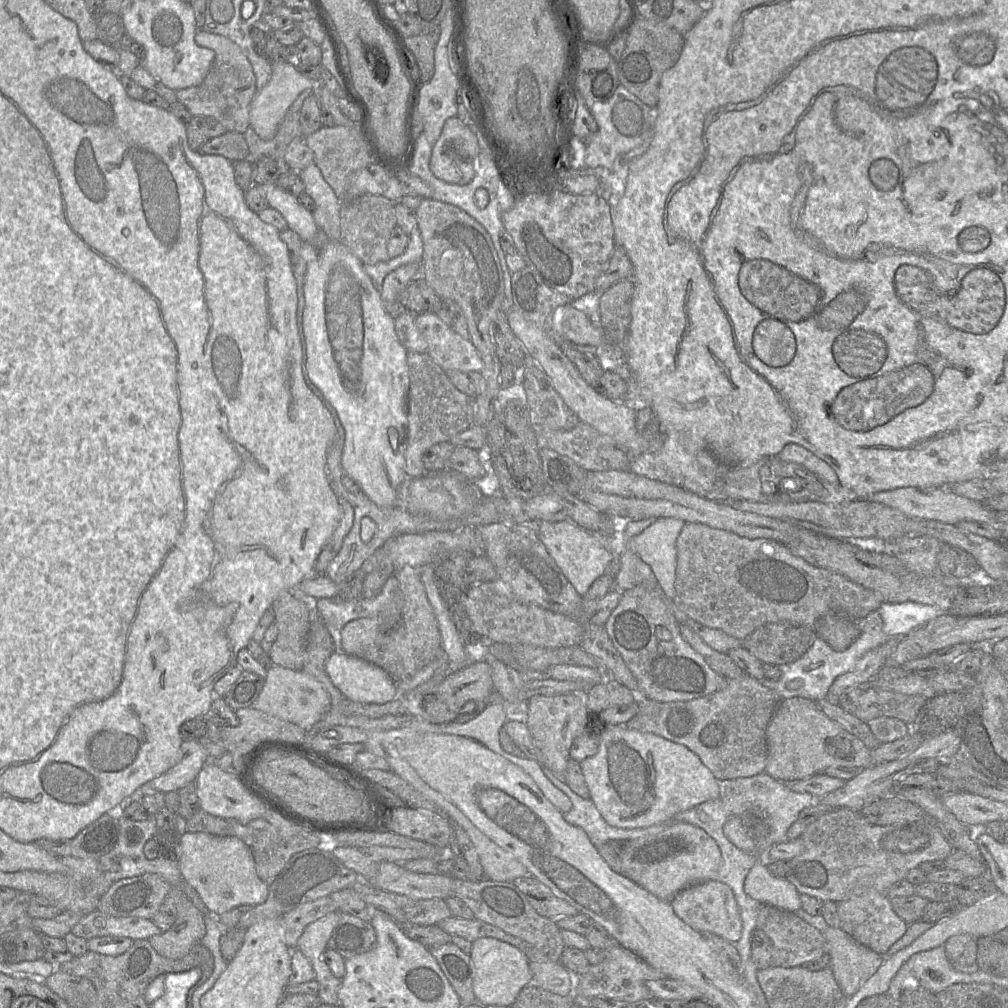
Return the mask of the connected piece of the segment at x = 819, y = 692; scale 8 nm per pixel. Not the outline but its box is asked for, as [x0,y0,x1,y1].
[759,623,889,702]

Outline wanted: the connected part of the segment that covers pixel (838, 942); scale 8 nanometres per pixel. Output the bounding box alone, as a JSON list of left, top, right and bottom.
[823,926,885,997]

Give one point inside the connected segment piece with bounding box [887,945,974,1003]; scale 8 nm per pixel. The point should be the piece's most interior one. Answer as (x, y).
(932, 970)

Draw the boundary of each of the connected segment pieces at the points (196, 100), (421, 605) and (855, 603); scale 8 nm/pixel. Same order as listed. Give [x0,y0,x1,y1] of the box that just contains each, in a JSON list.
[[176,30,256,134],[341,566,443,682],[673,523,883,641]]

